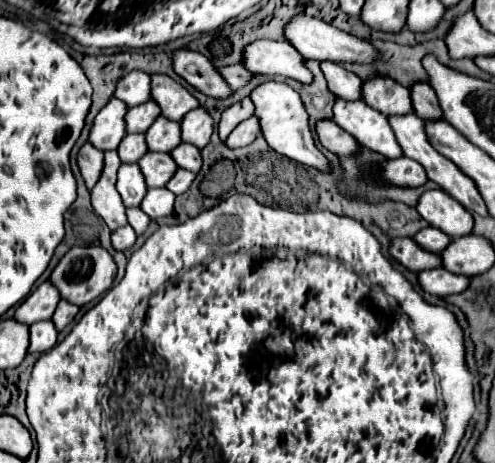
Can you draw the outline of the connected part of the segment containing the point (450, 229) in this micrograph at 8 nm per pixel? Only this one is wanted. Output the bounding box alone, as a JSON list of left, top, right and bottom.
[417,188,473,238]

